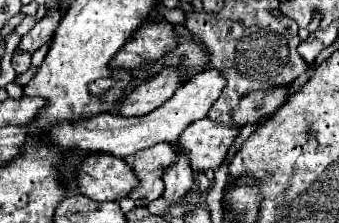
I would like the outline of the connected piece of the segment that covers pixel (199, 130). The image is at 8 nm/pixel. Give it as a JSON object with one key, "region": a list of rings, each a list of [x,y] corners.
{"region":[[[205,117],[189,125],[175,141],[175,145],[185,157],[189,157],[191,169],[195,173],[203,173],[221,165],[237,135],[239,131],[235,127],[219,125]]]}

